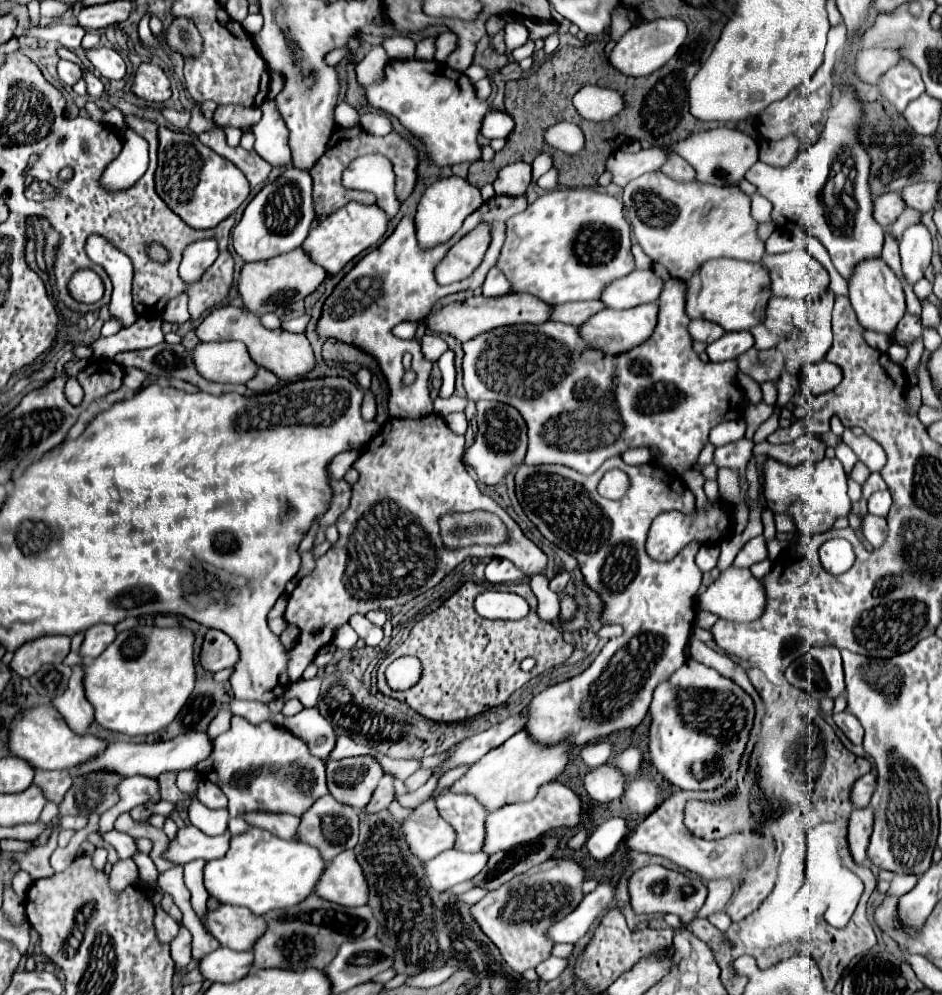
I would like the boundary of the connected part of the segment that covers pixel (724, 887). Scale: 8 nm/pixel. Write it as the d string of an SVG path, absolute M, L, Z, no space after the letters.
M733 879L709 881L707 883L707 899L705 899L701 913L709 915L709 913L715 913L715 911L725 911L725 905L735 891L735 885L737 883L733 883Z

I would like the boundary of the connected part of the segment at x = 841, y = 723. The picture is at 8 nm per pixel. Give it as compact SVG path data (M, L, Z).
M843 711L843 713L835 713L835 715L833 715L833 721L835 721L835 725L847 735L847 739L849 739L853 745L861 745L861 741L863 741L863 727L861 727L861 723L857 721L857 717L853 717L851 713Z

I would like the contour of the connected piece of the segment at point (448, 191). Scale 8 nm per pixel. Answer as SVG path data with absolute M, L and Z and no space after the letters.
M457 175L437 179L433 185L427 187L427 191L423 193L421 203L417 207L415 225L417 225L419 245L427 249L427 247L435 247L435 245L451 239L459 231L465 217L471 215L473 211L477 211L481 207L481 203L483 203L481 191L477 187L473 187L467 179L457 177Z

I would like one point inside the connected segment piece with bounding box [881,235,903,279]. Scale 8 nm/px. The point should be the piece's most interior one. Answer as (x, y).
(890, 255)

